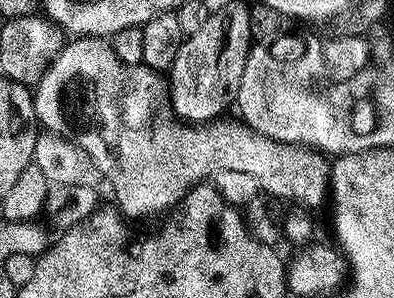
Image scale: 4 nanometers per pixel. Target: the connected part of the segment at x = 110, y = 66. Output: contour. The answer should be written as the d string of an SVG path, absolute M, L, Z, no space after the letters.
M75 37L67 40L63 44L62 50L56 55L56 59L48 67L48 71L44 71L44 75L38 80L37 85L33 86L32 92L39 126L45 132L55 133L72 143L76 143L76 147L80 147L90 156L92 163L99 171L101 180L103 182L107 181L110 184L110 189L114 192L115 202L113 201L113 204L116 206L118 212L122 214L123 218L150 217L153 213L164 212L165 209L167 211L173 210L182 204L182 200L186 198L187 193L195 185L203 184L207 179L213 179L220 171L245 171L248 175L253 175L259 190L267 198L275 199L274 197L279 197L282 201L291 201L294 205L303 205L301 208L306 211L313 211L312 209L320 208L331 196L330 171L332 165L328 160L327 154L320 153L317 149L309 149L307 145L293 145L292 143L273 141L264 135L260 135L256 130L249 129L245 123L239 123L237 120L234 122L226 121L227 119L219 119L209 123L198 124L178 120L178 117L174 114L174 108L170 106L170 91L163 74L149 69L147 65L120 63L120 59L116 55L114 48L110 46L109 40L101 37Z

